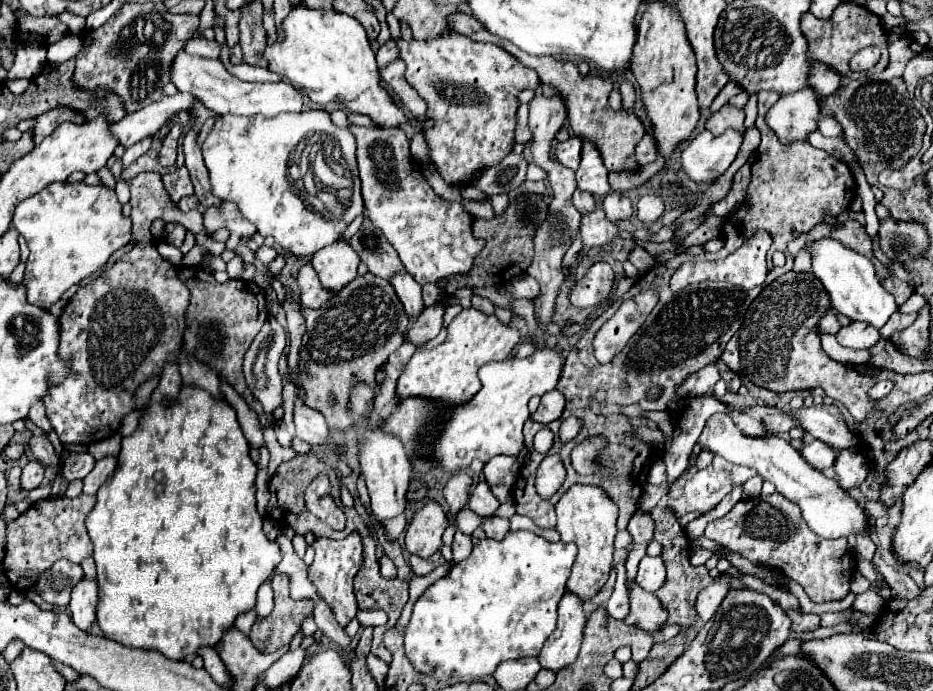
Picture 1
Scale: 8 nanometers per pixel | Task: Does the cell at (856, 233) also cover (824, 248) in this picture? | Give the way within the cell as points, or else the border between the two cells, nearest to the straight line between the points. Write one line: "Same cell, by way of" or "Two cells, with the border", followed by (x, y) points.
Two cells, with the border (831, 237), (841, 240), (846, 248), (851, 248), (858, 252), (858, 254), (866, 256), (868, 260), (871, 260), (876, 276), (881, 281)

